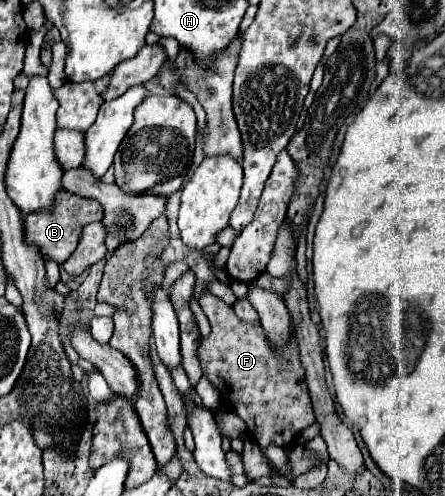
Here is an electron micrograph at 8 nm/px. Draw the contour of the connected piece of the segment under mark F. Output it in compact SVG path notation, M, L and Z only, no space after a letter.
M206 292L198 302L212 326L210 336L200 340L198 358L202 368L208 372L210 382L220 390L224 404L240 414L248 432L256 438L262 450L268 446L290 446L298 434L316 420L304 372L298 362L296 344L288 344L288 356L282 362L270 350L260 324L252 326L242 322L232 306L224 304L210 292Z

